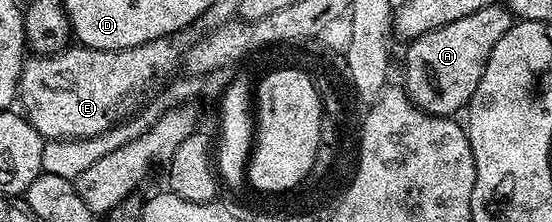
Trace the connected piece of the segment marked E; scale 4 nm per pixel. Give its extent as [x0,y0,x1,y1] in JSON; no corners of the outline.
[18,29,193,140]

